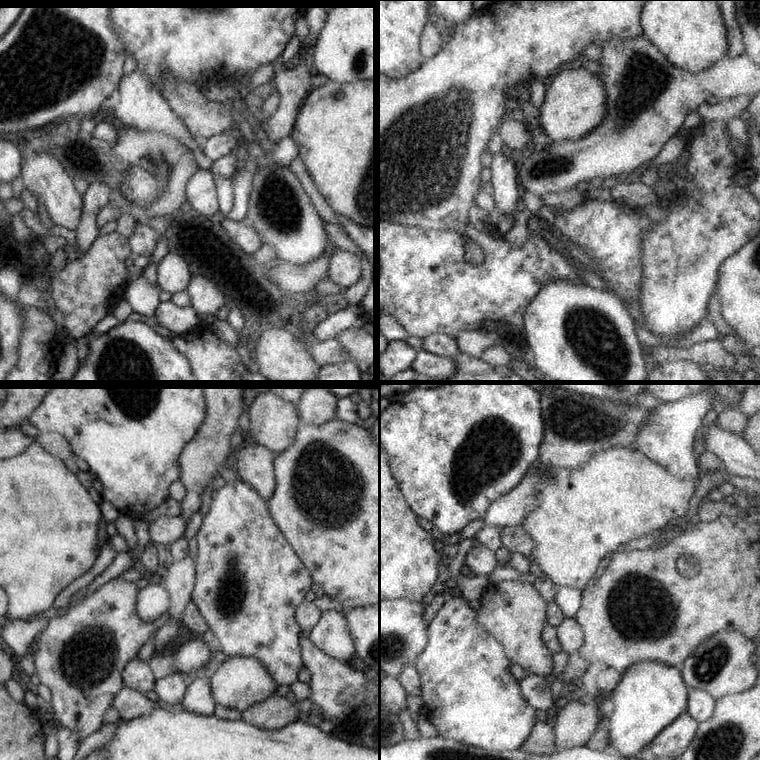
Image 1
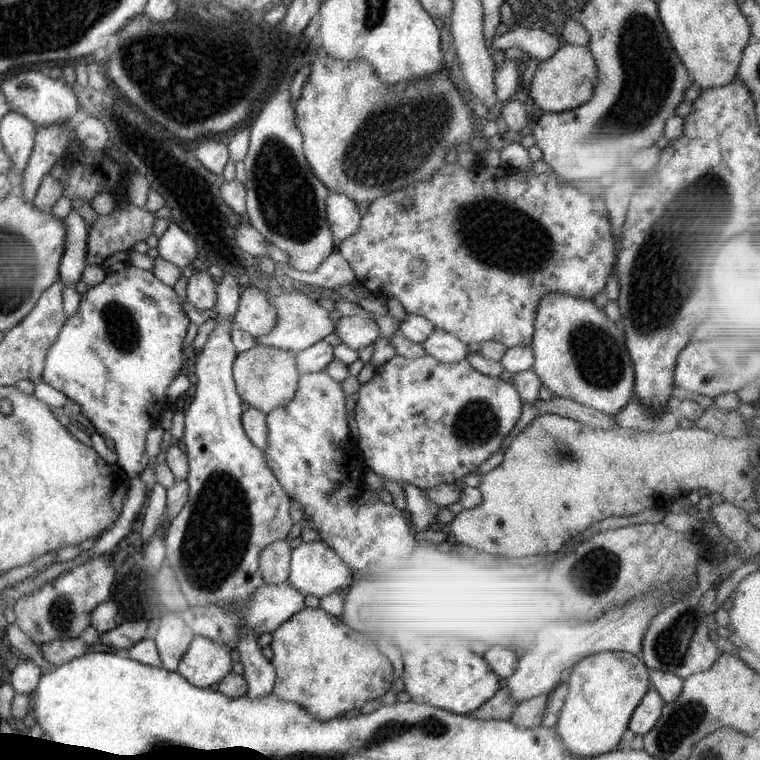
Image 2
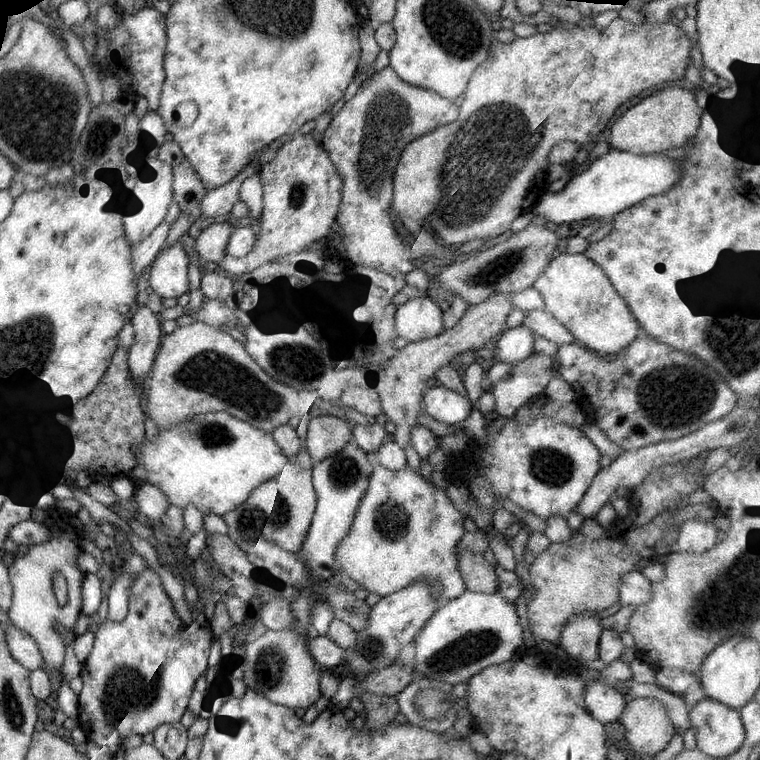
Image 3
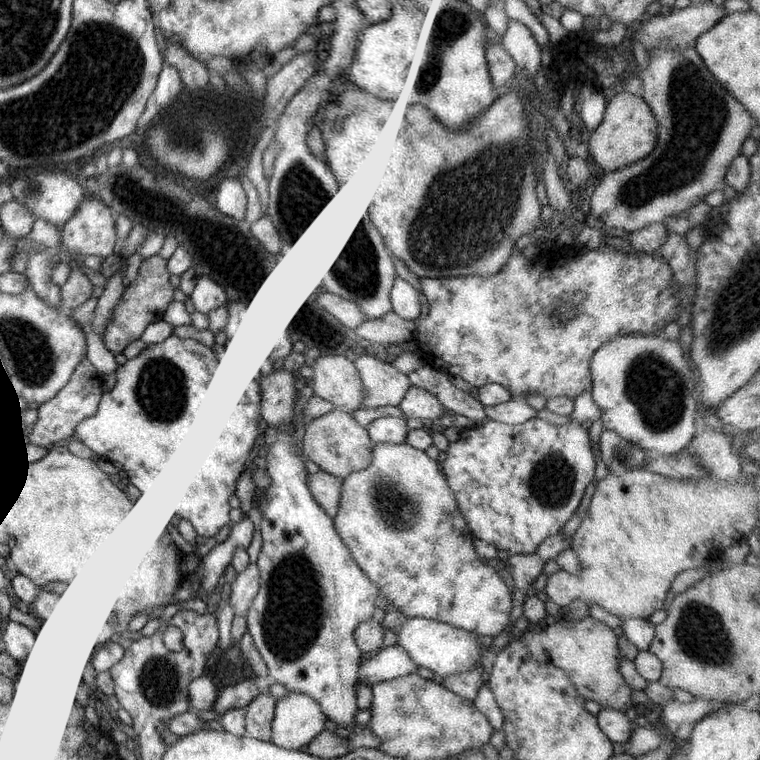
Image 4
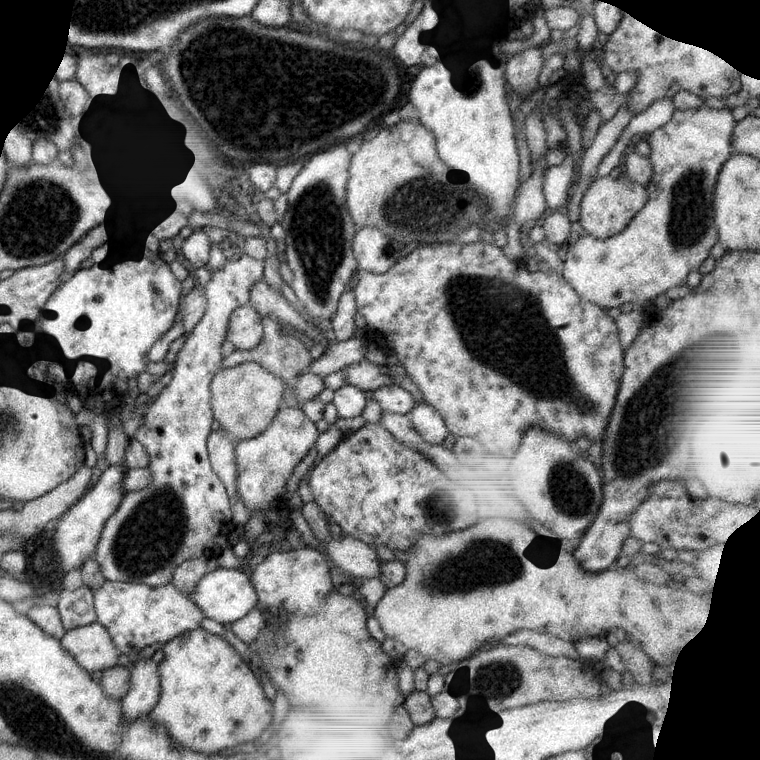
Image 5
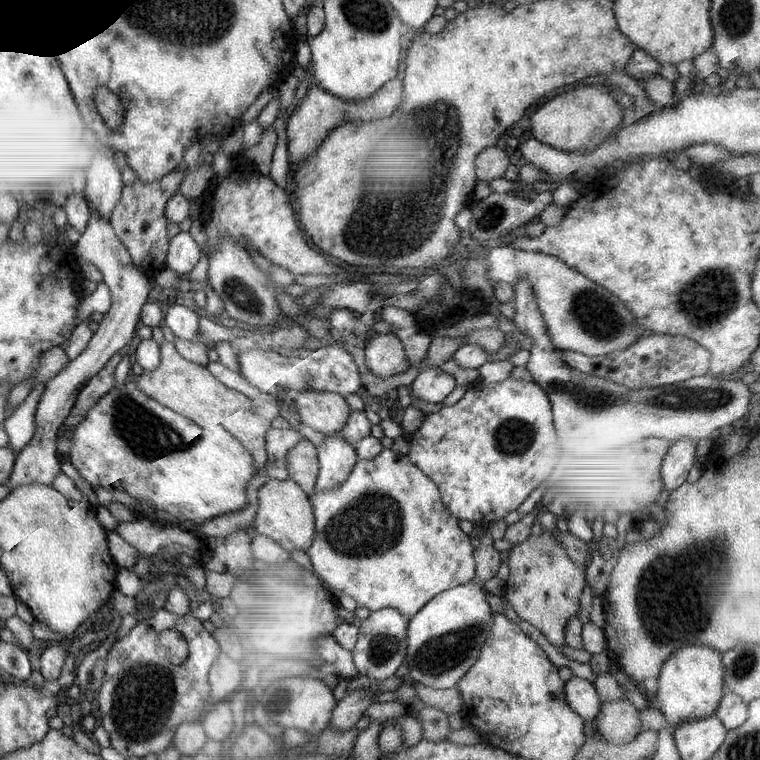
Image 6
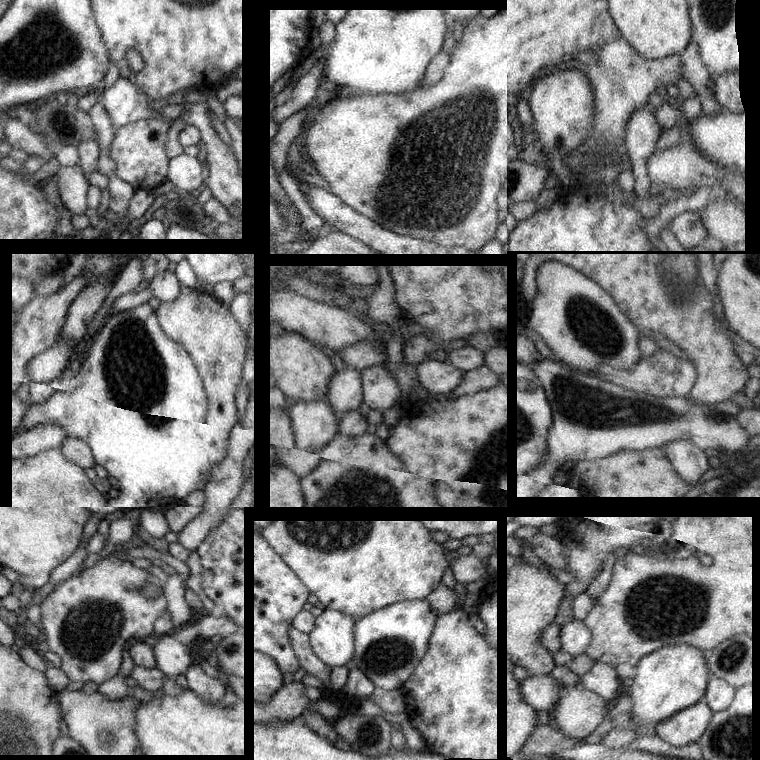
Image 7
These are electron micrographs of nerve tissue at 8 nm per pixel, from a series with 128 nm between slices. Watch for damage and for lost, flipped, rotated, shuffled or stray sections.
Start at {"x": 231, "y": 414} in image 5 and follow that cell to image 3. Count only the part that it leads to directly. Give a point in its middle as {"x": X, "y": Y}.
{"x": 325, "y": 436}

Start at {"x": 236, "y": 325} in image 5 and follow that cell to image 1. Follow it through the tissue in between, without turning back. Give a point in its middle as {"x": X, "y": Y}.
{"x": 282, "y": 357}

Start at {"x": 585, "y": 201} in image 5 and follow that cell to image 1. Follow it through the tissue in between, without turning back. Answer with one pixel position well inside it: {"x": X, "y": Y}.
{"x": 574, "y": 105}

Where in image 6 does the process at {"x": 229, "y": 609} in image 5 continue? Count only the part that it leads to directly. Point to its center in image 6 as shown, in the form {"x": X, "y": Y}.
{"x": 443, "y": 638}

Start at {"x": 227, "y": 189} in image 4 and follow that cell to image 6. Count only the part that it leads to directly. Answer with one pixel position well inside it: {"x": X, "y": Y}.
{"x": 182, "y": 255}

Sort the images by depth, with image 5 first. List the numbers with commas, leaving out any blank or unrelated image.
5, 2, 4, 1, 7, 6, 3

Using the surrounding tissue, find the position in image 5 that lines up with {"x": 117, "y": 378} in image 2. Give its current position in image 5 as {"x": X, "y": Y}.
{"x": 104, "y": 351}

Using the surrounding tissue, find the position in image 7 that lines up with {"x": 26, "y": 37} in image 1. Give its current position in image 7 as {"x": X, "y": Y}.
{"x": 16, "y": 24}

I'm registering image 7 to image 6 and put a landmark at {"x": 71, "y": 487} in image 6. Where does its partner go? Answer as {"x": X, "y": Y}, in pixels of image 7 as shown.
{"x": 86, "y": 456}

